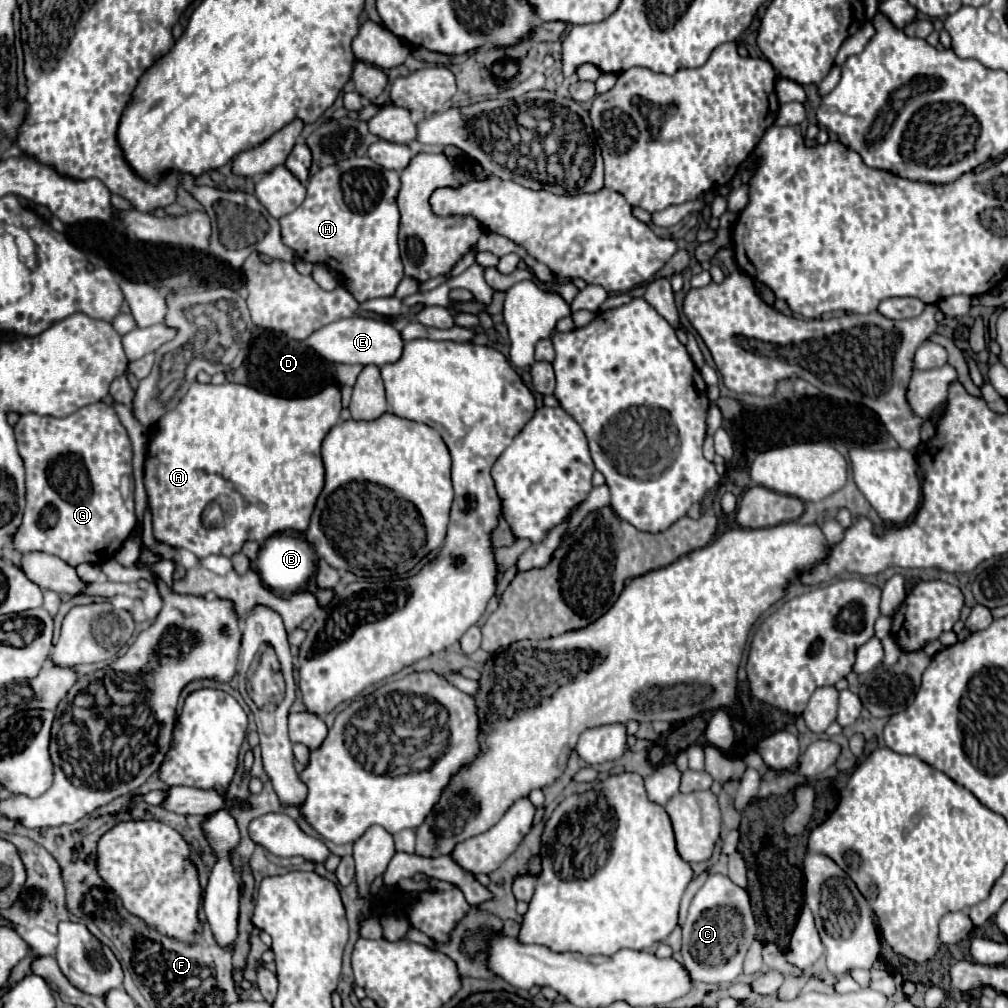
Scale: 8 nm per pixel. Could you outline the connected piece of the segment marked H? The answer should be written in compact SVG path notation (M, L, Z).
M351 157L351 159L339 161L337 165L323 167L309 179L305 201L295 211L279 219L283 241L303 261L323 263L329 269L333 269L339 275L341 283L345 283L345 289L359 303L367 299L377 299L377 297L393 297L397 285L405 277L399 243L397 243L399 187L401 187L399 173L383 169L381 165L369 161L369 157Z

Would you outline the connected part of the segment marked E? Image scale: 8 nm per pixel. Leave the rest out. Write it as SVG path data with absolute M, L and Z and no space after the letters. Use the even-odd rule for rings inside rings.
M351 317L351 319L341 319L335 323L329 323L317 331L313 331L303 345L311 347L315 353L319 353L323 359L331 363L345 363L345 365L385 365L389 361L397 361L401 357L403 341L399 331L385 323L385 321L375 321L375 319L365 319L365 317Z

